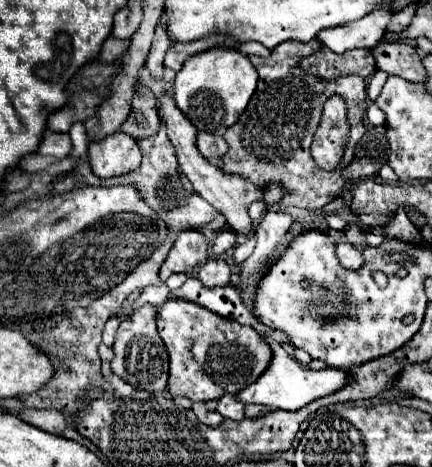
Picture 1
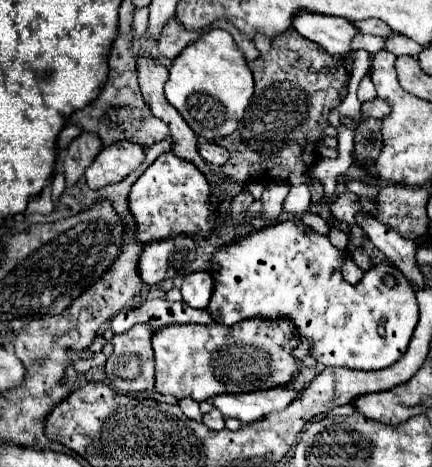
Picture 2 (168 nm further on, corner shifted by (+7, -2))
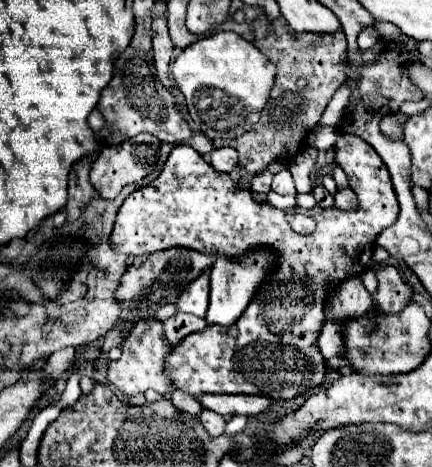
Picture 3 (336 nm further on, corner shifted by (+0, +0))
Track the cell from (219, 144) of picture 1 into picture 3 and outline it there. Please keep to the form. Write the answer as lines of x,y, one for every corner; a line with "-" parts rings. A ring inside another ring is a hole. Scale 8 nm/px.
216,148
210,156
208,156
210,166
216,172
224,172
230,174
234,170
234,166
238,164
238,154
234,148

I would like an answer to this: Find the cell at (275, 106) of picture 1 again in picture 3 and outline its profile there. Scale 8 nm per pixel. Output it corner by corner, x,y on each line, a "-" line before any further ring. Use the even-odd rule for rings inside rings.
266,14
258,16
252,22
252,32
254,44
270,58
278,74
268,104
262,110
260,122
254,124
252,130
248,130
244,136
226,140
224,146
232,146
238,152
242,168
258,174
266,170
266,166
274,160
288,160
296,156
302,148
302,142
306,142
308,132
322,118
326,104
346,80
346,38
342,30
338,30
336,34
294,32
282,16
268,20
-
270,26
274,26
272,32

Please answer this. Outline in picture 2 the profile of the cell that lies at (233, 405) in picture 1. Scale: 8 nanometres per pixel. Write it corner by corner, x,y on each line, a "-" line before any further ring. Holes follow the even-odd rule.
213,408
209,414
203,414
203,424
213,430
221,430
225,426
225,418
221,416
221,412
217,412
217,408

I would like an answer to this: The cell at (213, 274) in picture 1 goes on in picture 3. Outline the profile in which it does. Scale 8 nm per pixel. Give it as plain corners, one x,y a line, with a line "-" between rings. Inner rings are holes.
202,274
180,294
180,298
176,300
176,308
180,312
204,318
208,308
208,292
210,292
210,280
206,274

